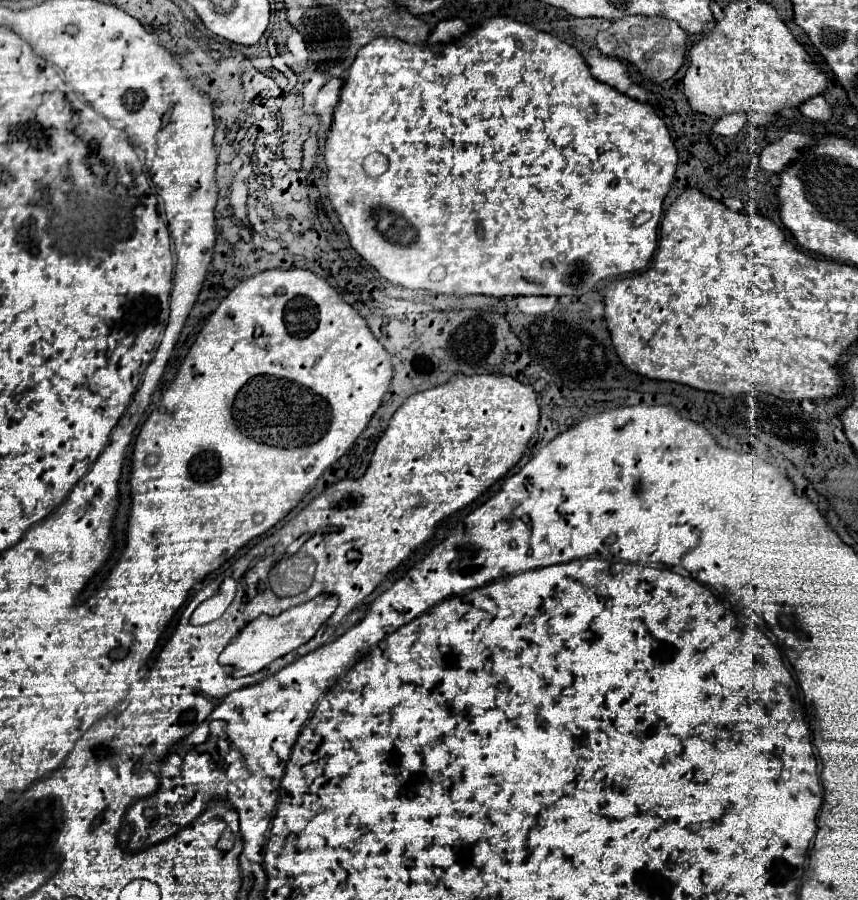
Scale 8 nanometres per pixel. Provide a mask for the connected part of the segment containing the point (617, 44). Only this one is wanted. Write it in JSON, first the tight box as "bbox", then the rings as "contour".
{"bbox":[595,16,687,82],"contour":[[[623,16],[611,24],[609,30],[601,30],[595,36],[601,54],[631,62],[639,68],[645,80],[663,82],[669,80],[685,62],[687,34],[671,20],[661,16]]]}

